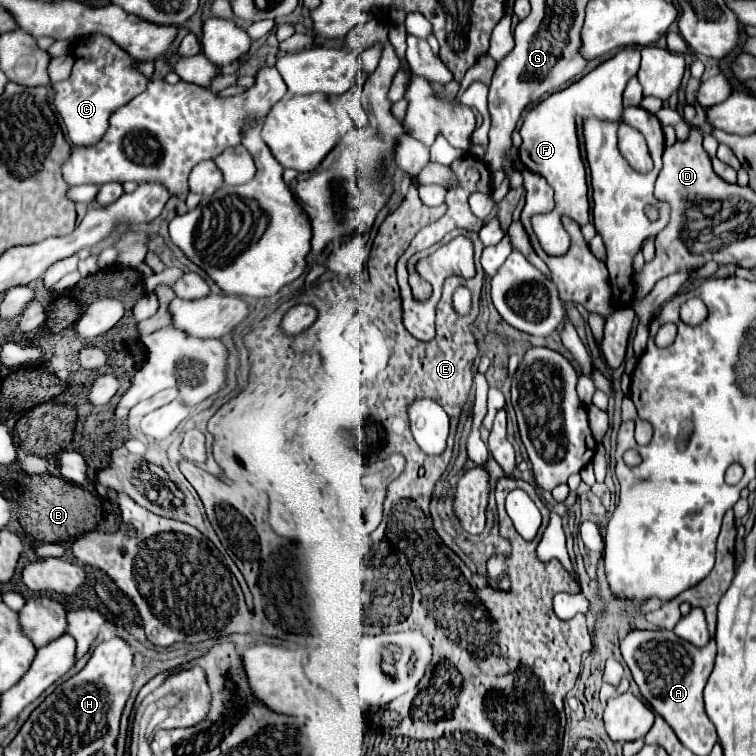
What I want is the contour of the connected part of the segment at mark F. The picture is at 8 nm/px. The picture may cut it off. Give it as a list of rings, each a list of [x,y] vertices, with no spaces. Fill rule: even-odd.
[[[625,47],[611,59],[603,61],[599,67],[589,71],[579,81],[571,83],[569,87],[549,95],[545,101],[537,103],[523,119],[523,125],[519,129],[523,143],[519,147],[519,159],[521,163],[547,179],[547,183],[557,193],[557,204],[553,211],[546,214],[538,214],[532,217],[533,231],[541,243],[541,247],[549,255],[563,255],[569,249],[569,235],[561,225],[561,215],[569,215],[579,225],[589,222],[590,205],[587,201],[587,173],[579,151],[579,139],[577,139],[577,119],[597,117],[601,121],[619,121],[623,113],[623,91],[627,81],[637,75],[639,71],[639,49]]]

